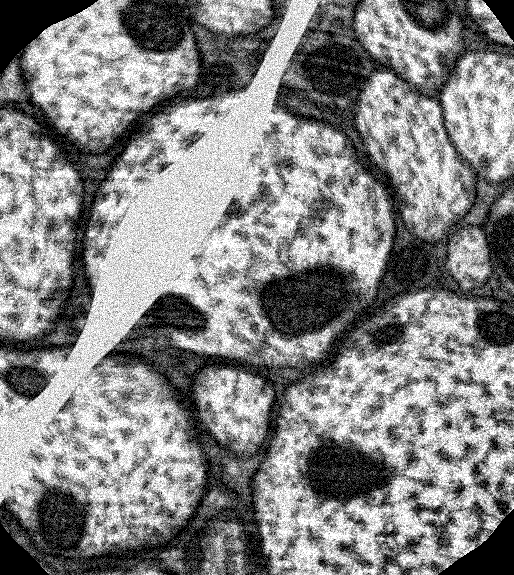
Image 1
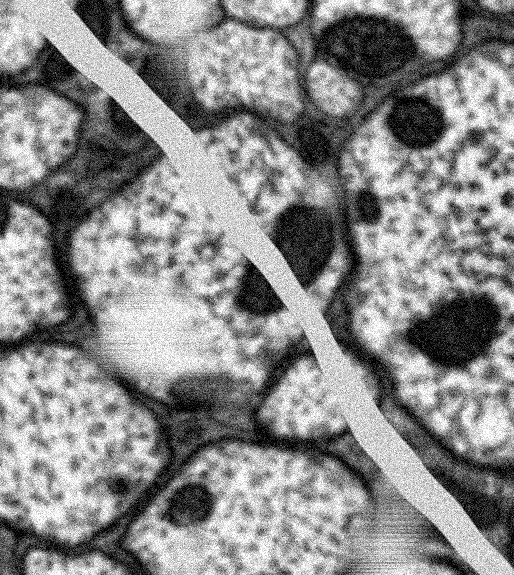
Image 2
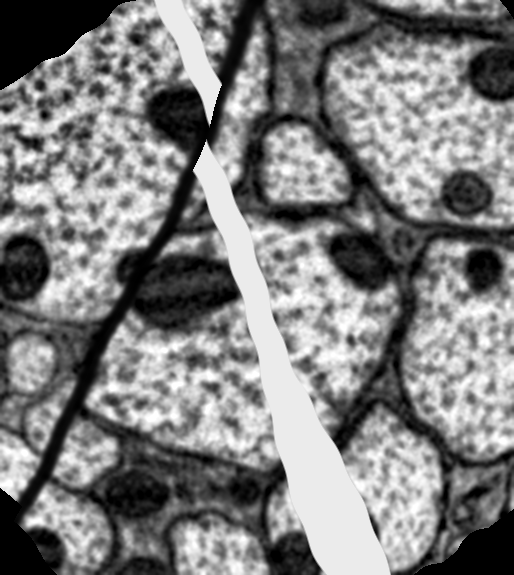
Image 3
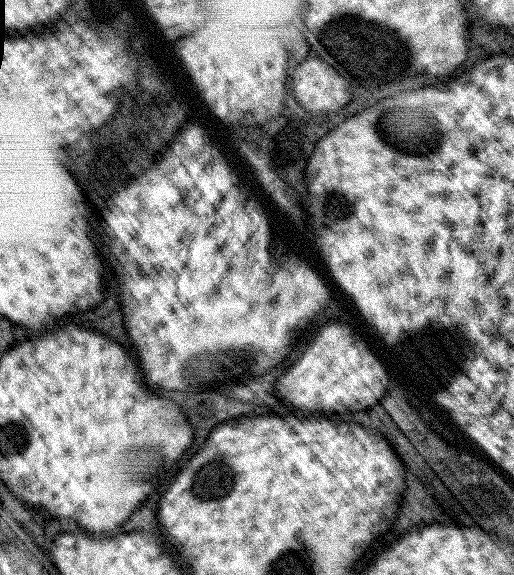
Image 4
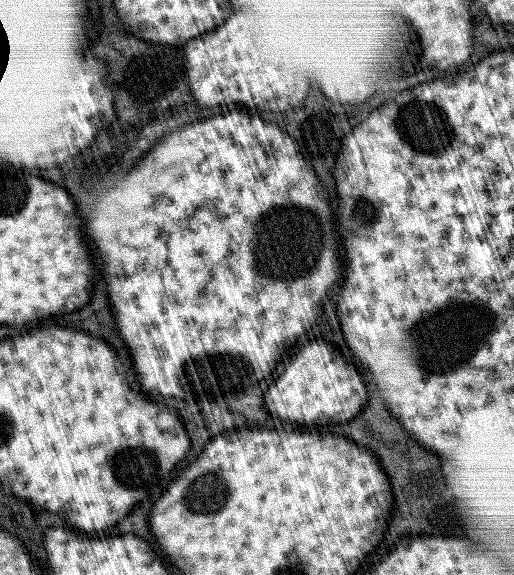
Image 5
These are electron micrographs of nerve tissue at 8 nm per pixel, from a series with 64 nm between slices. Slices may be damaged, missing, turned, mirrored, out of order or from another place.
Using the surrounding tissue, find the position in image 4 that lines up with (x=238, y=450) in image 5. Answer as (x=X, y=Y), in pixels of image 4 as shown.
(x=245, y=435)

